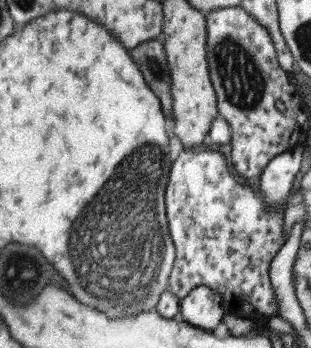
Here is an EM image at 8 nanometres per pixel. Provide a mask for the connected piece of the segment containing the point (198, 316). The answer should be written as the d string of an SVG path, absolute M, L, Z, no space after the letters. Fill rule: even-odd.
M196 286L180 300L179 317L195 327L214 330L223 315L222 296L212 288Z

